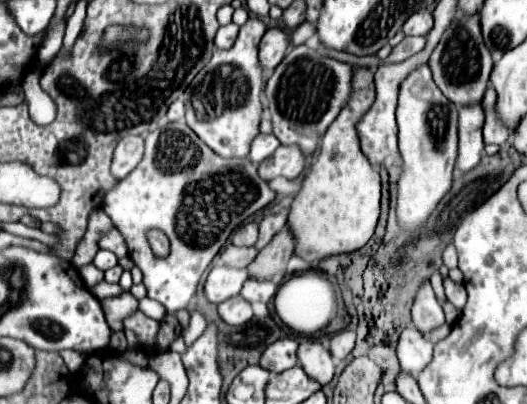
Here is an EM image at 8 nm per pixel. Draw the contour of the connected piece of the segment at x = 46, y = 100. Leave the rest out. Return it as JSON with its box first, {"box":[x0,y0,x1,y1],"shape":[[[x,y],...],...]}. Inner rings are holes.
{"box":[23,69,55,125],"shape":[[[37,69],[29,71],[23,79],[23,91],[25,91],[25,101],[29,103],[31,119],[37,125],[47,125],[55,117],[55,105],[53,105],[51,97],[45,91],[41,91],[39,75],[41,75],[41,71],[37,71]]]}

